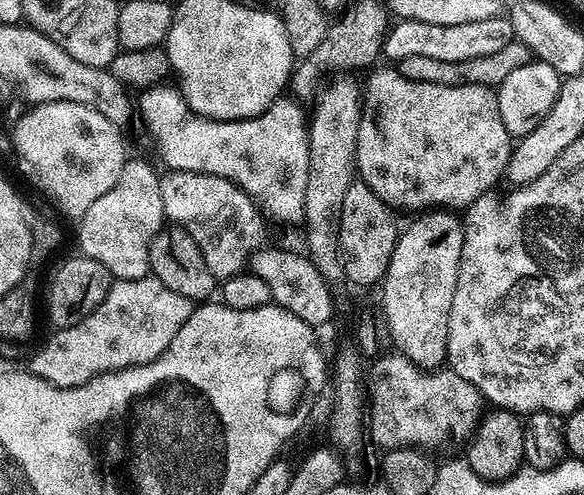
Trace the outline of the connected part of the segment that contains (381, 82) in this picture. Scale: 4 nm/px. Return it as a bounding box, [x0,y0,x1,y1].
[356,66,512,214]

